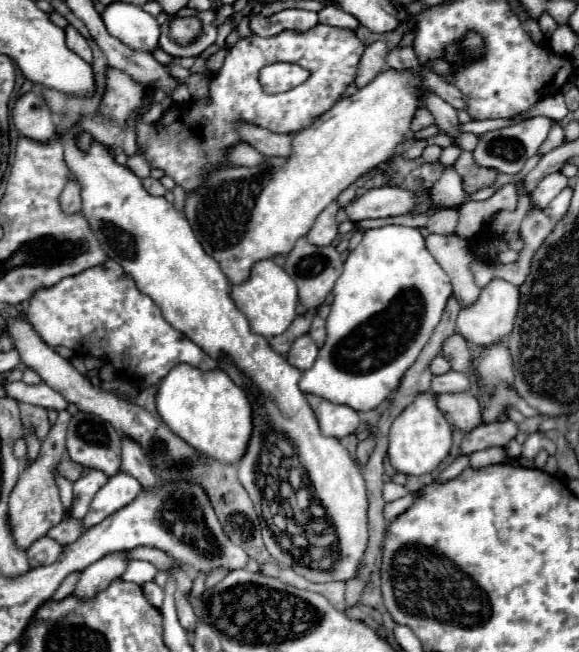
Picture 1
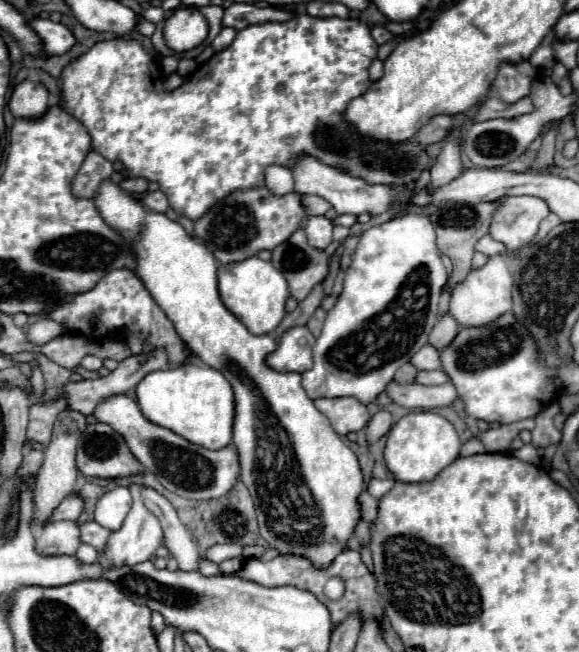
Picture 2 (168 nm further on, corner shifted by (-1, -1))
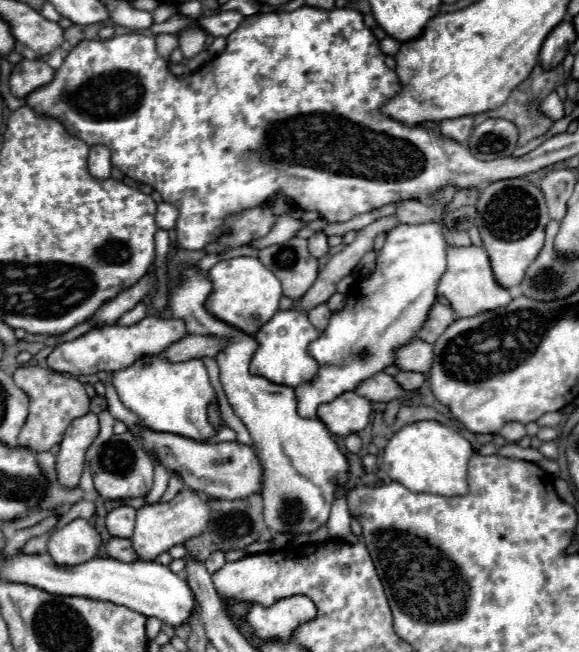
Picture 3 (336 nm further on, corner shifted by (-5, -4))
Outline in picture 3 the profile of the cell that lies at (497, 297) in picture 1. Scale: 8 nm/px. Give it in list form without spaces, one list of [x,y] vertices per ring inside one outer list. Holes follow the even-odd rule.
[[[450,245],[446,249],[446,253],[448,253],[448,269],[438,281],[438,295],[446,297],[450,301],[450,305],[458,317],[472,317],[472,315],[478,315],[480,311],[492,311],[496,307],[504,307],[504,303],[510,303],[512,297],[510,297],[508,289],[500,287],[492,279],[492,267],[490,267],[488,255],[482,247]]]

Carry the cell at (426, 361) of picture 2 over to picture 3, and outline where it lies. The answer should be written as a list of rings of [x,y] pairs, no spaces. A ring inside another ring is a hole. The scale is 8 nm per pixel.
[[[412,339],[406,345],[398,347],[394,357],[396,357],[396,367],[400,371],[426,373],[432,367],[432,345],[424,343],[422,339]]]

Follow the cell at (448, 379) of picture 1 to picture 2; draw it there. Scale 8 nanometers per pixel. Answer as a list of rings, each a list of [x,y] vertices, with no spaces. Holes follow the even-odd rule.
[[[434,370],[434,372],[420,372],[416,378],[418,384],[424,386],[438,386],[438,384],[446,384],[450,382],[450,376],[444,370]]]

